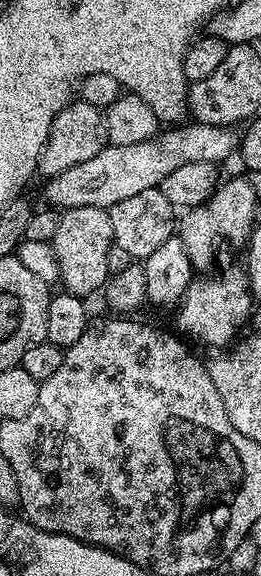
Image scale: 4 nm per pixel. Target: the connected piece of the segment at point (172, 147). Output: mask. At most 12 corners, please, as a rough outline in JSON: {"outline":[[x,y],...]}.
{"outline":[[190,123],[131,146],[104,144],[50,178],[57,210],[111,210],[191,161],[237,149],[222,125]]}

